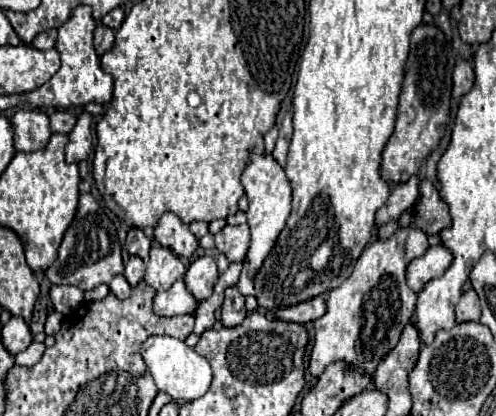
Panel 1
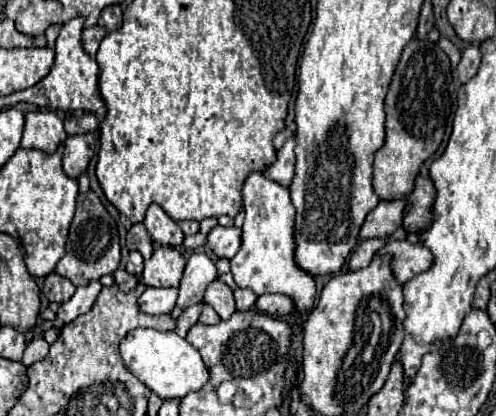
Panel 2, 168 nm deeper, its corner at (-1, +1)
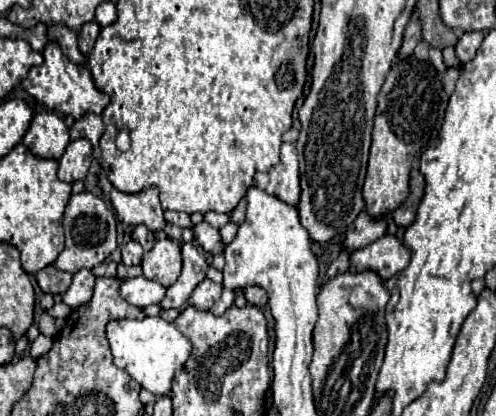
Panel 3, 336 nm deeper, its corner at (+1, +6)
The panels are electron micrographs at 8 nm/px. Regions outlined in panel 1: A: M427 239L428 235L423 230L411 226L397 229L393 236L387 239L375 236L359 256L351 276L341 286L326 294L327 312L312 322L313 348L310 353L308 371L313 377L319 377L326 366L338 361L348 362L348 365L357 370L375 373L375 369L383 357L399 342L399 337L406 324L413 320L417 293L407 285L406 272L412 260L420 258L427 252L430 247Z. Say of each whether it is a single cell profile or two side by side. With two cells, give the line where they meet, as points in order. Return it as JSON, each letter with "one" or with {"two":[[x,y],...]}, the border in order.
{"A":"one"}

